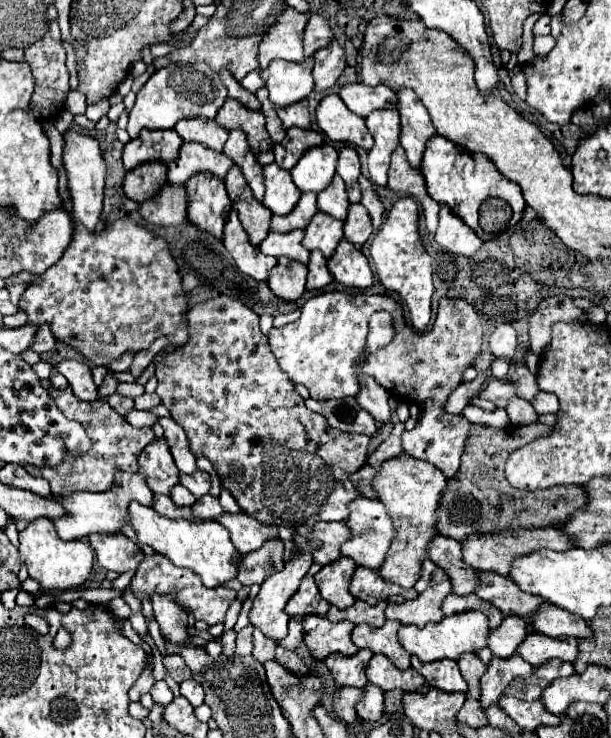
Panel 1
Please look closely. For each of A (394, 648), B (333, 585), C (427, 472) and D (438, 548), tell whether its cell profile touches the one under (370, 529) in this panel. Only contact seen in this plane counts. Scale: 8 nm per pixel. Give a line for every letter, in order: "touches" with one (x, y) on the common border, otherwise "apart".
A: apart
B: touches (351, 559)
C: touches (394, 527)
D: apart

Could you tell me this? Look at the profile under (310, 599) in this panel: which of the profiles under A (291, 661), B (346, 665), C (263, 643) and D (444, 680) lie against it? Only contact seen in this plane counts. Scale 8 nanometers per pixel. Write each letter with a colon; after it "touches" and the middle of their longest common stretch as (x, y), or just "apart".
A: apart
B: apart
C: apart
D: apart

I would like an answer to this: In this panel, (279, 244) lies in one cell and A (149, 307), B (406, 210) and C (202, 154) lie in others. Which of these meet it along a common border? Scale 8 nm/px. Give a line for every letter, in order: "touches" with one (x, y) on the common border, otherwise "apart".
A: apart
B: apart
C: apart

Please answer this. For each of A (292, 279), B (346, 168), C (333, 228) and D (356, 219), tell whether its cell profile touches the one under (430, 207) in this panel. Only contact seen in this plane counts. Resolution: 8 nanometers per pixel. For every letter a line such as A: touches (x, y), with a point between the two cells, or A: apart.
A: apart
B: apart
C: apart
D: apart

